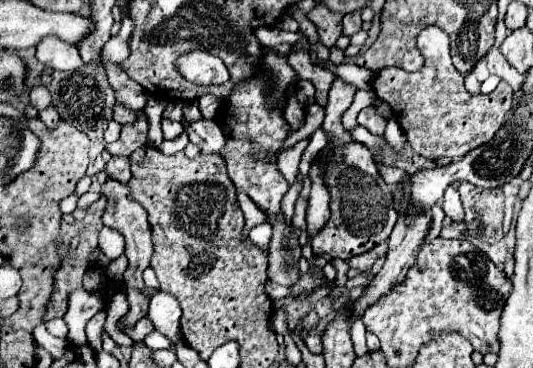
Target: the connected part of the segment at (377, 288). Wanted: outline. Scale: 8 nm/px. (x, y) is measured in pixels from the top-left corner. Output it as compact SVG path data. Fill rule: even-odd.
M404 213L403 218L405 224L408 225L408 233L406 233L404 241L398 247L388 251L384 267L362 289L362 293L356 299L352 299L352 303L350 303L352 319L360 319L362 313L368 307L372 307L372 303L378 303L384 295L388 295L388 291L396 283L402 283L404 275L408 273L408 269L416 263L416 255L418 255L418 251L422 247L422 241L426 237L426 231L428 231L428 225L430 225L430 217L428 215L414 217L414 215Z

